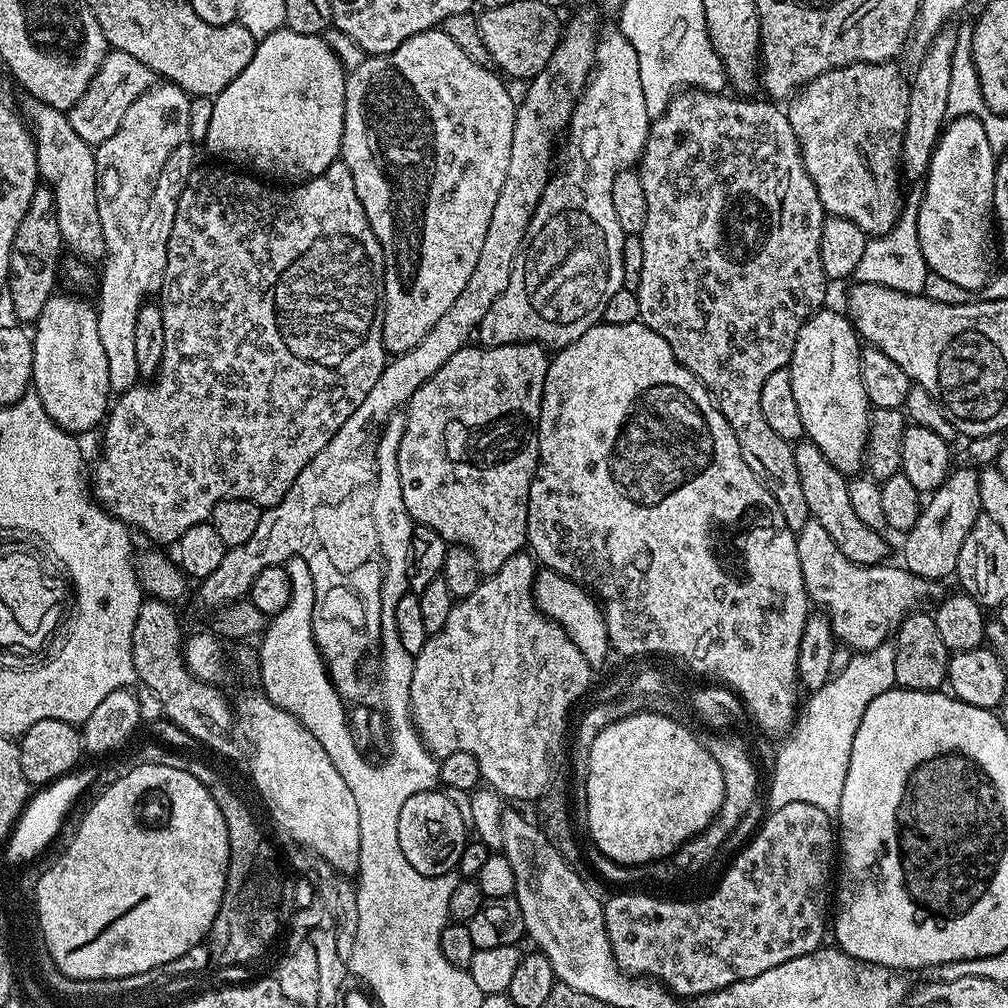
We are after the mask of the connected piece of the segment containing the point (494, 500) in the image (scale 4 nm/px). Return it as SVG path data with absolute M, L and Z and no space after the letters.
M507 344L506 346L465 346L459 348L429 380L412 395L407 397L408 412L403 413L404 429L402 430L402 442L398 446L398 478L402 486L402 502L406 502L408 516L416 524L430 526L448 541L449 545L461 544L463 548L469 548L474 554L478 570L482 574L491 574L506 562L514 553L525 547L528 539L528 503L530 502L530 486L538 466L538 422L542 410L542 390L546 386L546 370L550 359L549 349L543 344Z

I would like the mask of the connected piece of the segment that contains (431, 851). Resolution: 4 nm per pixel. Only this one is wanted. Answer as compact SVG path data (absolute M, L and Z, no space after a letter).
M444 790L419 792L414 798L406 798L406 806L398 814L398 846L406 854L406 862L425 878L444 878L455 869L466 843L464 816Z

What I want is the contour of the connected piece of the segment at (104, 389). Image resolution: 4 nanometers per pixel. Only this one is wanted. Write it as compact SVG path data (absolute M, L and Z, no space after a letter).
M53 294L42 306L42 314L34 322L36 332L32 338L32 383L34 394L42 402L42 410L64 432L81 434L91 428L99 429L103 425L114 393L110 386L110 369L106 363L106 350L102 350L102 338L98 338L98 318L96 309L90 303L76 296Z

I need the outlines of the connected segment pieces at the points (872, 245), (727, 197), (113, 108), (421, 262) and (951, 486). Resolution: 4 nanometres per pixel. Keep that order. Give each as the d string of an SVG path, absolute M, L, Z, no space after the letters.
M911 187L909 196L904 200L900 216L884 236L869 237L865 253L855 267L853 279L857 283L884 285L902 293L921 295L925 288L926 278L930 275L925 255L922 254L921 242L918 240L918 212L921 210L924 189Z
M693 88L691 90L681 91L679 94L672 97L671 102L666 106L666 110L662 115L655 117L651 121L648 130L648 141L644 147L644 153L638 161L638 173L641 178L643 193L646 196L646 220L645 226L641 229L638 237L642 244L642 272L641 282L636 290L636 297L640 303L640 319L639 323L644 324L650 330L654 330L662 338L666 338L666 342L670 346L670 350L674 350L674 354L679 358L682 364L693 372L694 375L704 383L705 388L712 393L712 399L716 401L716 407L726 418L726 422L730 426L730 430L734 430L734 438L738 438L738 450L742 450L742 458L746 462L746 466L750 466L750 470L754 470L754 474L763 484L768 485L770 494L774 498L774 502L778 502L778 510L782 510L782 518L786 518L786 526L790 526L792 532L798 533L802 530L802 526L806 526L809 520L808 507L806 506L806 498L802 495L802 482L798 478L798 466L794 462L795 447L786 438L779 436L770 425L766 423L766 417L762 414L762 386L766 383L766 378L770 378L770 374L774 374L774 370L782 370L789 367L794 354L794 342L798 338L798 334L802 330L804 323L821 308L825 307L826 300L824 295L828 292L830 281L828 275L822 270L822 258L820 257L820 243L822 242L822 226L826 219L826 213L822 202L818 198L818 190L814 186L814 182L810 178L810 174L806 170L806 166L802 162L802 154L800 153L800 144L796 141L794 130L790 126L790 118L787 111L779 103L773 102L771 99L763 98L764 100L752 100L756 98L736 98L740 100L731 100L730 97L724 96L720 92L704 92L701 88Z
M109 50L104 56L102 66L98 66L98 74L90 82L86 94L74 102L66 115L70 126L74 128L74 134L82 138L82 142L93 146L99 146L106 142L118 129L122 118L126 118L126 110L146 91L157 83L158 77L148 66L138 62L138 58L125 52Z
M429 30L414 34L414 38L406 38L398 50L387 52L381 56L369 55L353 72L346 76L346 102L344 103L344 129L342 130L342 146L339 159L350 170L350 178L354 178L354 190L358 190L358 202L362 202L362 210L366 210L366 222L370 222L370 230L374 230L374 238L382 246L384 259L384 282L382 285L382 315L384 317L384 350L388 354L407 354L454 306L454 298L462 294L466 282L470 282L470 274L482 255L482 246L486 242L486 229L490 226L490 217L494 215L494 206L498 202L498 194L502 190L502 182L506 182L506 170L510 166L510 142L514 142L514 118L517 101L512 100L505 81L491 67L483 68L481 61L470 58L466 50L461 50L443 30Z
M953 467L948 473L944 485L927 497L926 503L920 509L918 522L903 537L904 560L903 567L909 572L918 574L927 580L943 581L944 576L951 577L958 566L958 558L962 554L962 542L966 542L966 534L970 534L970 526L982 514L982 494L980 493L980 472L975 467Z

